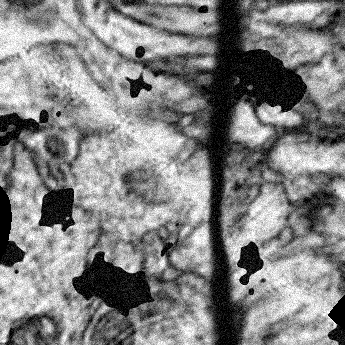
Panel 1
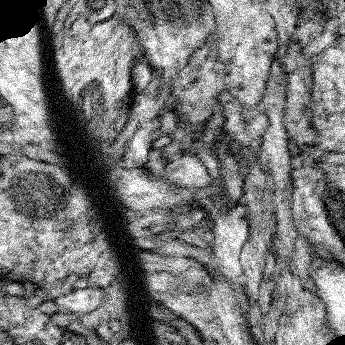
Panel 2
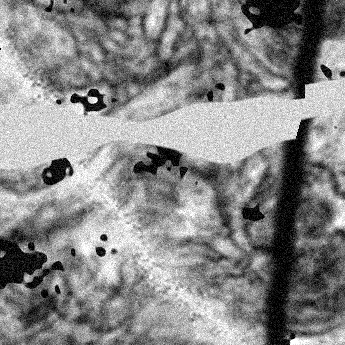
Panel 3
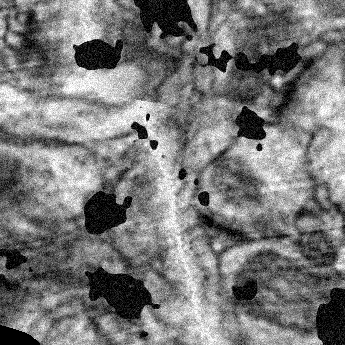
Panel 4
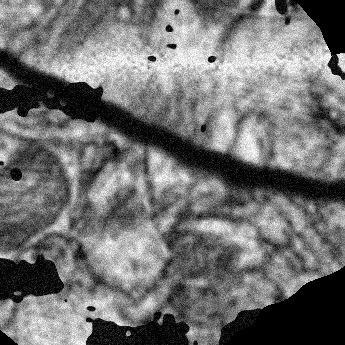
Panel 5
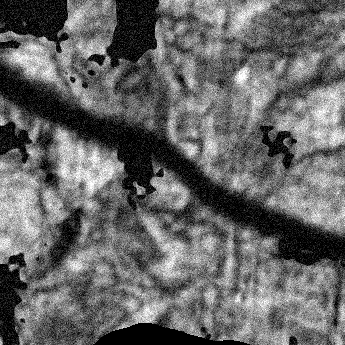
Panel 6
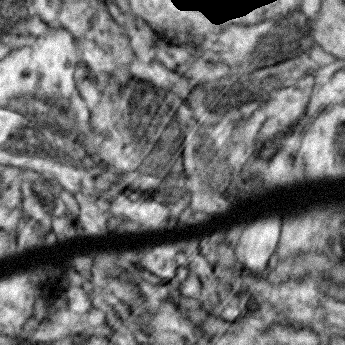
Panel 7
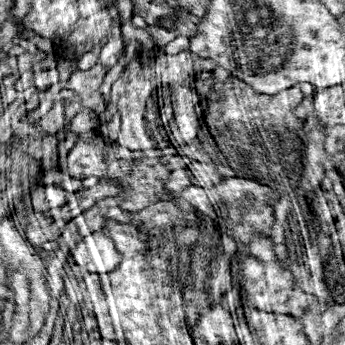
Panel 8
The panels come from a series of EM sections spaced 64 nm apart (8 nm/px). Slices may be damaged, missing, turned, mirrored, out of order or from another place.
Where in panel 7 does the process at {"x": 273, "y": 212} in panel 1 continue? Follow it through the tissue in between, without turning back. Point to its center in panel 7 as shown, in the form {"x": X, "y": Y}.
{"x": 260, "y": 240}

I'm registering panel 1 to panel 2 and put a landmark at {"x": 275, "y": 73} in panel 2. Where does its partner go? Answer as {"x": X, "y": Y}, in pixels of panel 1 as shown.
{"x": 132, "y": 11}

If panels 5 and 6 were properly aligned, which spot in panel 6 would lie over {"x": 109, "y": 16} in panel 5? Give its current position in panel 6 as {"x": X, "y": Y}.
{"x": 271, "y": 54}

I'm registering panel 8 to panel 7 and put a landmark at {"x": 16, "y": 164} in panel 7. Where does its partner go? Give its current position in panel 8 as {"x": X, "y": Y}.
{"x": 213, "y": 0}

